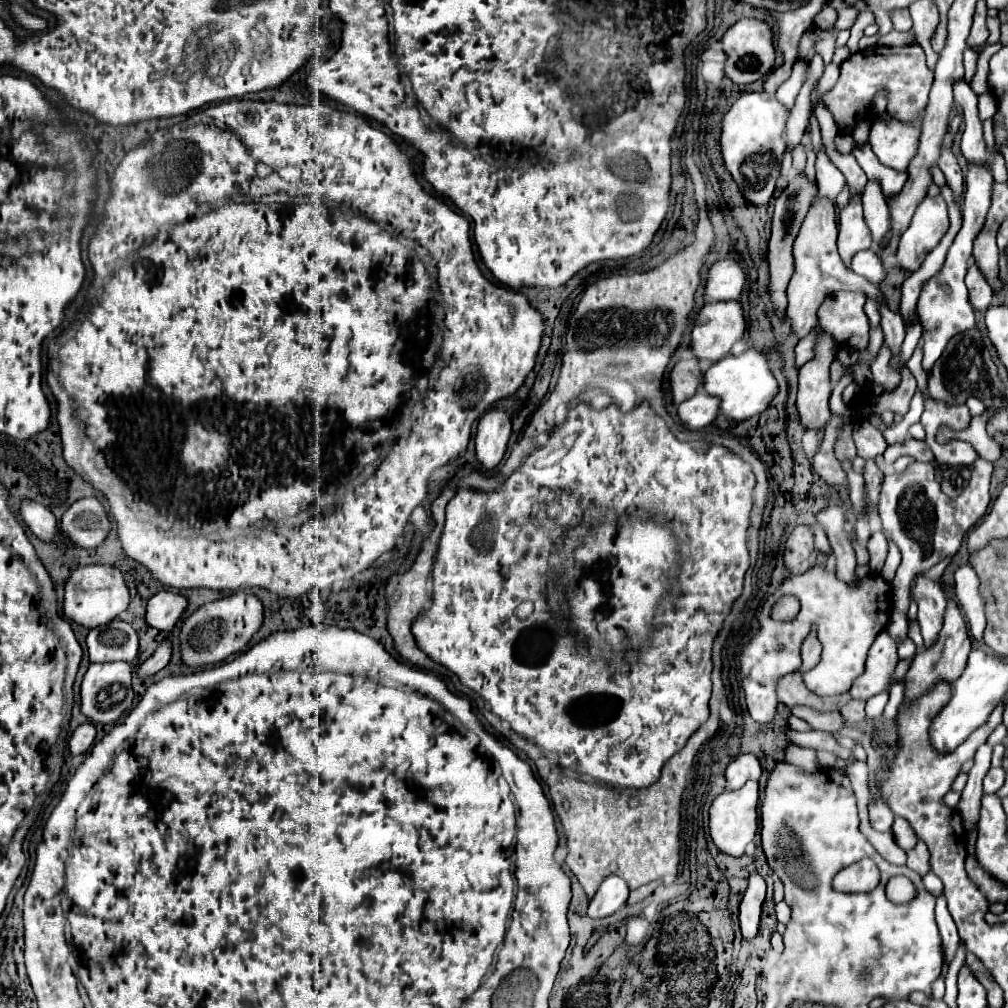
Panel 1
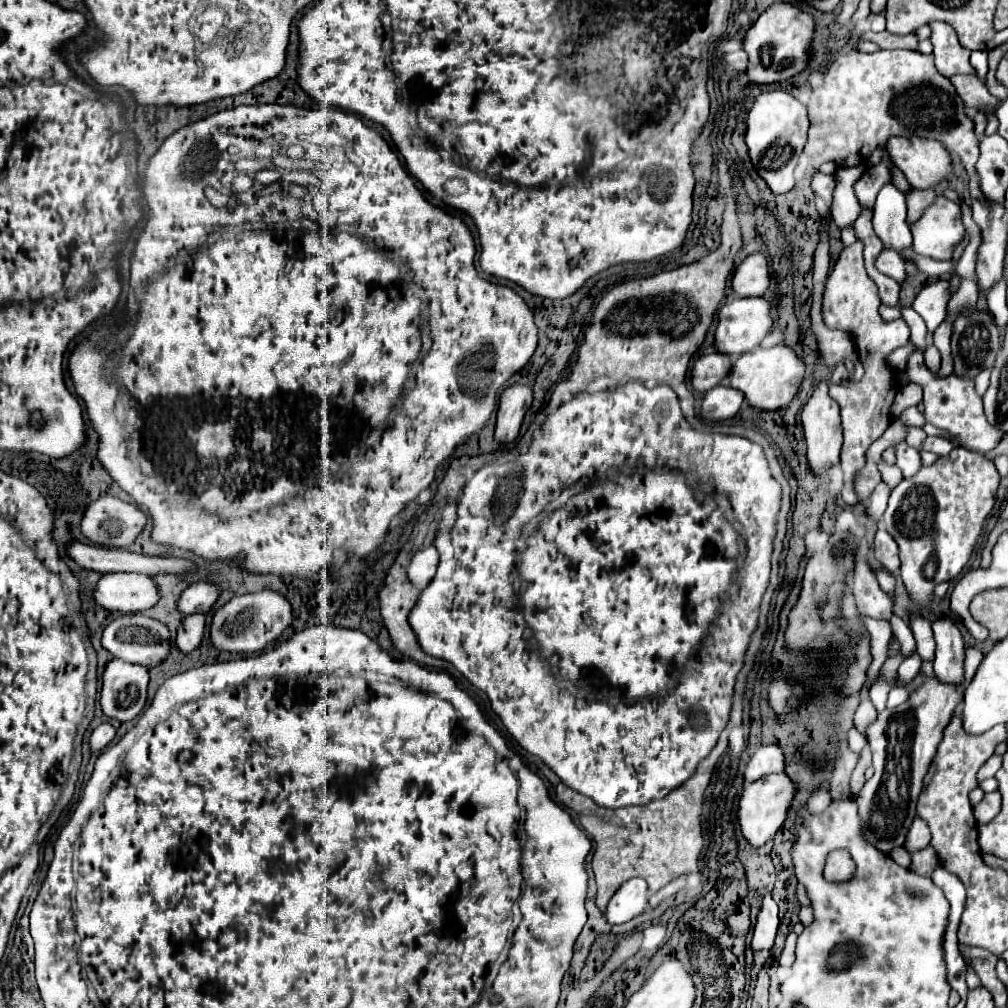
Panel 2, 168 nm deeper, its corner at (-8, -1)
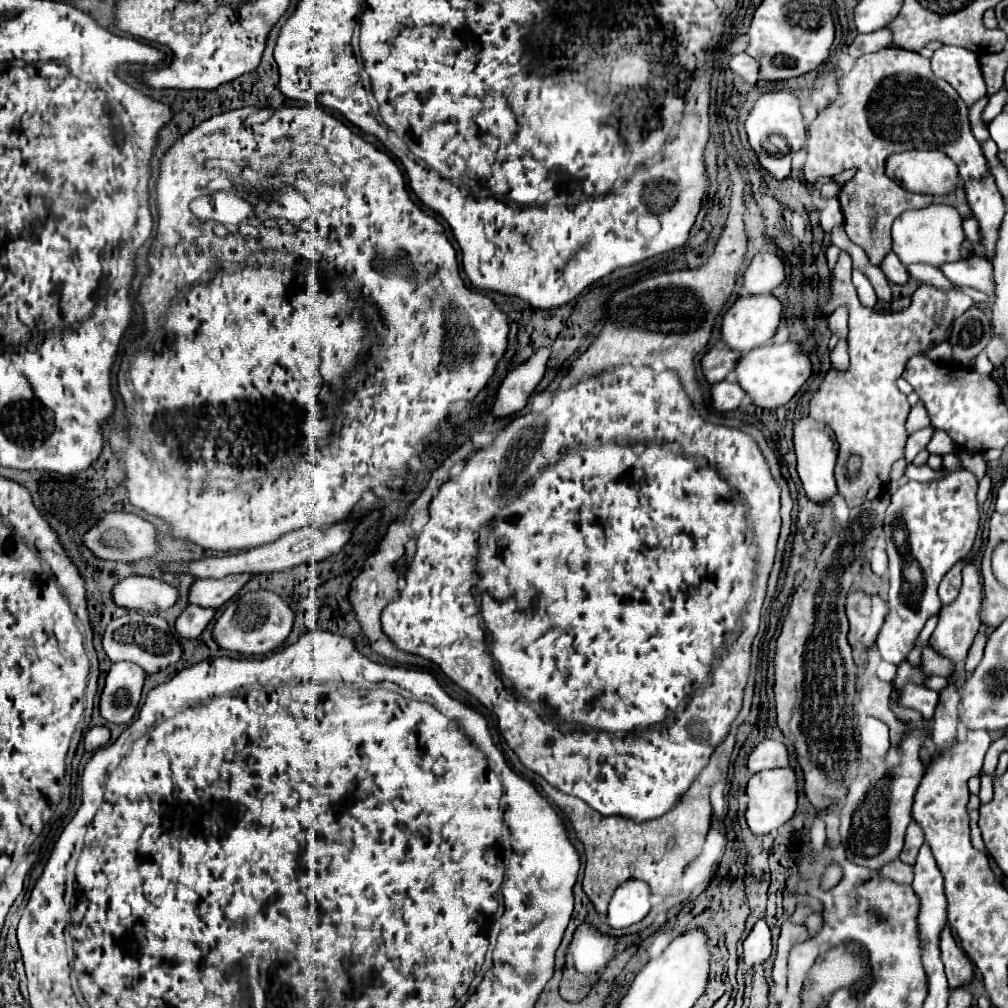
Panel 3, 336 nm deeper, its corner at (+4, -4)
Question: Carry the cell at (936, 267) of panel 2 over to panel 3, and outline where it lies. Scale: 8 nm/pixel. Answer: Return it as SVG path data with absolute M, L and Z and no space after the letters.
M972 255L968 259L962 259L958 263L946 263L942 269L944 277L948 277L956 285L968 285L988 295L988 299L994 299L994 277L992 277L992 263Z

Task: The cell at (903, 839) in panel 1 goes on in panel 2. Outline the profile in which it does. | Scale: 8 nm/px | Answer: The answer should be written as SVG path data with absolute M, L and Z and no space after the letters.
M914 818L912 826L910 826L910 832L906 836L906 842L904 842L904 848L912 854L912 852L918 852L922 848L926 848L930 844L930 830L928 830L928 824L922 820L922 818Z

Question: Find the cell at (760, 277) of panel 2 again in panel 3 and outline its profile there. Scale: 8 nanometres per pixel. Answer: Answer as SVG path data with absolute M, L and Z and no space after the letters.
M774 253L754 255L748 269L742 273L742 287L750 295L770 293L784 281L784 263Z

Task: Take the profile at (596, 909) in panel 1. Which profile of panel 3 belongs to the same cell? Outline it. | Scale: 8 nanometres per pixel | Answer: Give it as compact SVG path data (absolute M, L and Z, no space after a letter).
M630 879L614 891L610 903L608 903L608 915L606 923L614 929L630 927L632 923L642 921L650 911L650 889L644 881Z

